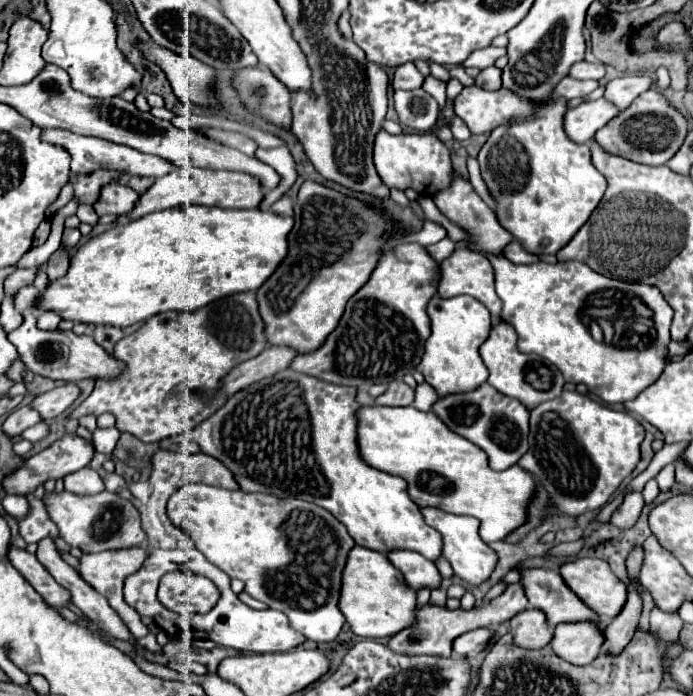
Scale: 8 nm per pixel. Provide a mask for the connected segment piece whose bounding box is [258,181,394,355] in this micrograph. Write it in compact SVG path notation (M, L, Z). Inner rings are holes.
M304 181L294 203L294 227L288 233L288 253L270 279L258 289L258 307L264 321L264 335L272 347L292 347L298 355L316 351L336 329L346 301L368 281L378 263L382 237L394 223L366 203L340 195L320 183Z

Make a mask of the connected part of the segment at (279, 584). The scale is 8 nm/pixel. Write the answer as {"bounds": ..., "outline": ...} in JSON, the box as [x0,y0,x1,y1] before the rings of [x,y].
{"bounds":[168,483,354,643],"outline":[[[188,483],[188,485],[184,485],[182,489],[178,489],[172,497],[170,497],[170,501],[168,501],[168,519],[176,525],[176,527],[180,527],[192,541],[194,541],[194,545],[198,547],[198,551],[200,553],[204,553],[206,555],[206,559],[208,561],[212,561],[216,567],[220,567],[226,575],[230,575],[232,579],[240,579],[240,581],[244,581],[244,591],[250,595],[250,597],[254,597],[254,599],[258,599],[258,601],[262,601],[262,603],[266,603],[270,609],[278,609],[278,611],[282,611],[284,615],[288,615],[288,621],[290,621],[290,625],[296,629],[296,631],[300,631],[306,639],[310,639],[310,641],[316,641],[316,643],[330,643],[330,641],[334,641],[336,637],[338,637],[338,615],[344,619],[344,615],[340,613],[340,609],[338,609],[338,595],[340,595],[340,581],[342,581],[342,569],[344,569],[344,563],[346,563],[346,555],[348,555],[348,551],[354,547],[354,539],[348,535],[348,531],[346,531],[346,527],[334,517],[334,515],[330,515],[328,511],[324,511],[322,507],[316,507],[314,503],[306,503],[306,501],[300,501],[300,499],[292,499],[292,497],[288,497],[288,499],[278,499],[278,497],[274,497],[274,495],[264,495],[264,493],[246,493],[246,491],[228,491],[228,489],[220,489],[220,487],[210,487],[210,485],[204,485],[204,483]]]}

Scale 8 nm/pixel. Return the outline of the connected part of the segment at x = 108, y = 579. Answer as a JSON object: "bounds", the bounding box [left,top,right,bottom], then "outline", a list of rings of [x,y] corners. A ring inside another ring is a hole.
{"bounds":[78,547,150,639],"outline":[[[132,547],[132,549],[120,549],[120,551],[102,551],[102,553],[88,553],[88,555],[82,555],[82,557],[80,557],[80,565],[78,565],[80,577],[82,577],[86,583],[90,583],[90,587],[94,587],[100,595],[104,595],[104,597],[108,599],[108,603],[116,609],[116,613],[122,617],[122,621],[128,625],[128,629],[132,631],[132,635],[134,635],[136,639],[146,637],[150,631],[148,631],[148,627],[140,621],[140,615],[138,615],[132,607],[128,607],[128,605],[124,603],[124,599],[122,599],[122,583],[124,583],[124,579],[126,579],[130,573],[134,573],[134,571],[140,569],[140,565],[144,563],[146,557],[148,557],[148,551],[146,551],[144,547]]]}

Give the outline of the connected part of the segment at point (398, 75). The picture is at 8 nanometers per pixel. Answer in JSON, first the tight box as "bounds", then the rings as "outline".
{"bounds":[394,63,422,89],"outline":[[[404,63],[394,73],[394,89],[420,89],[422,87],[422,73],[414,67],[414,63]]]}

